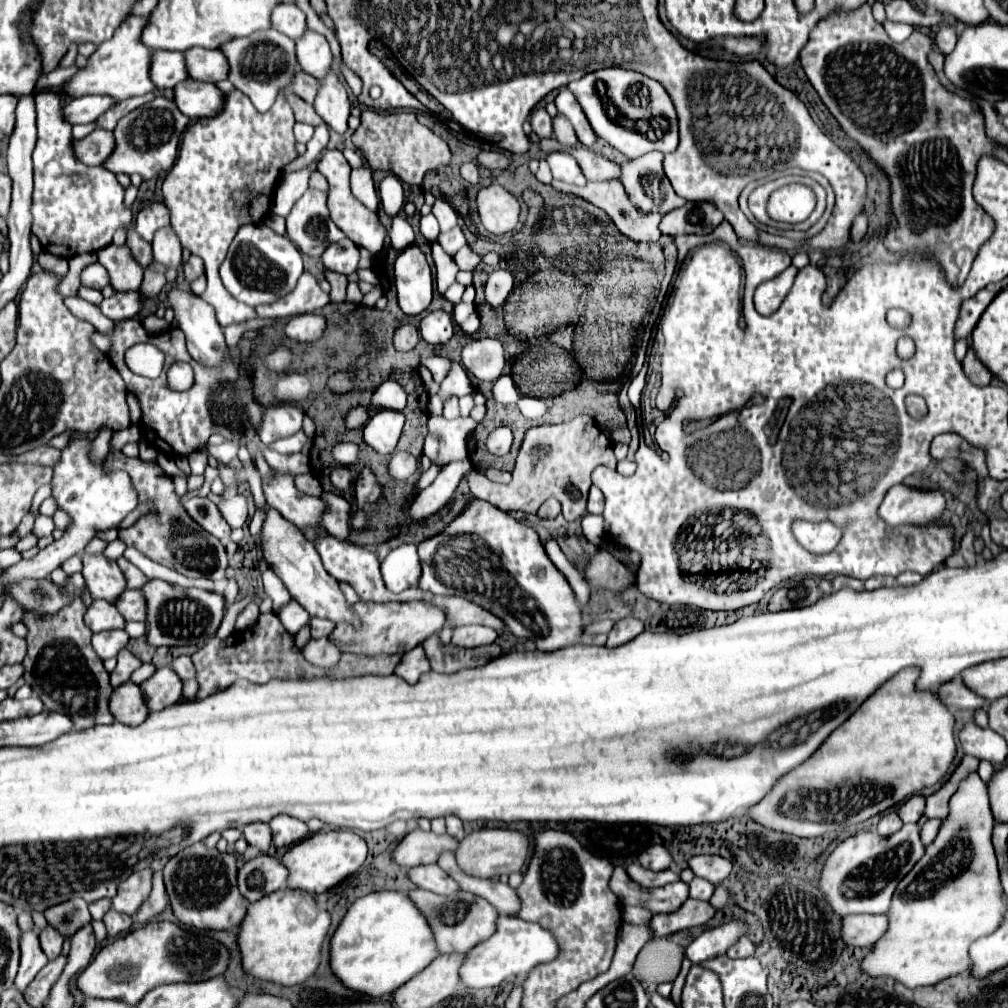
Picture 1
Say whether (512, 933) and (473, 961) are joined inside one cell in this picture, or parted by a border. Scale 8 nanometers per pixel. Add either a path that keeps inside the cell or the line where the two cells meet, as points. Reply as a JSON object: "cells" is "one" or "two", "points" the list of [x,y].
{"cells":"one","points":[[495,949]]}

